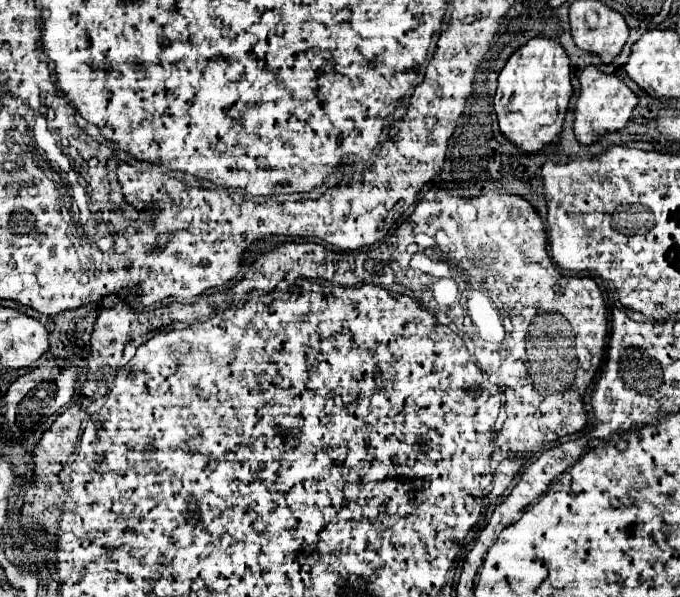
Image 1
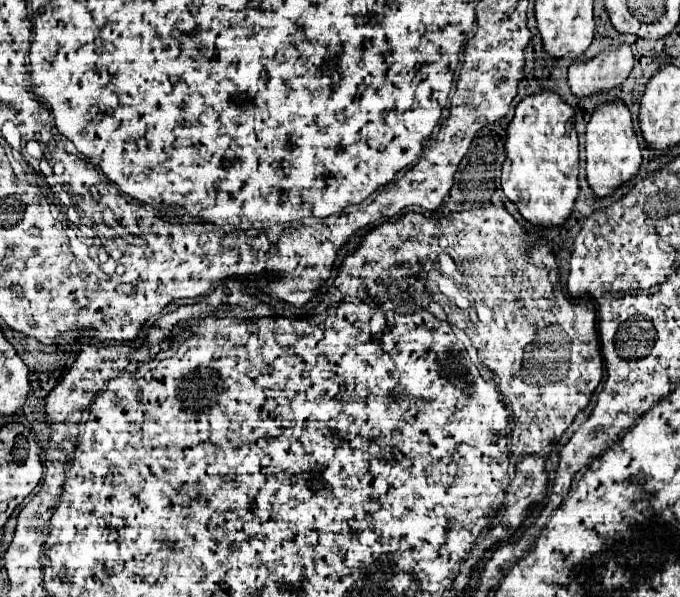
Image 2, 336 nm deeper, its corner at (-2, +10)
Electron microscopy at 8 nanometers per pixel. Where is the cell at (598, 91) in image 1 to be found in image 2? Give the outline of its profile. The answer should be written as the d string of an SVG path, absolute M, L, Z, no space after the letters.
M623 102L601 104L587 124L587 182L595 196L611 196L617 188L639 174L641 146L633 128L633 116Z

